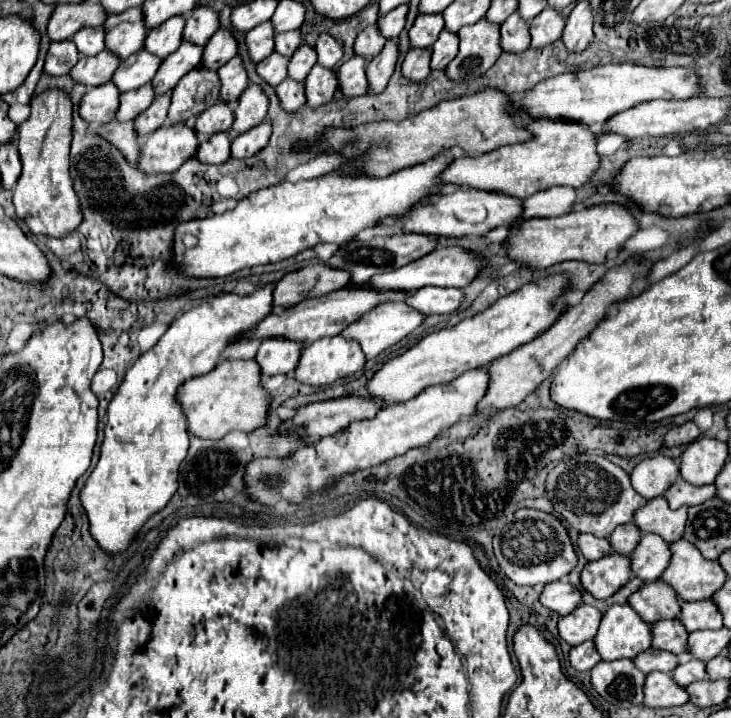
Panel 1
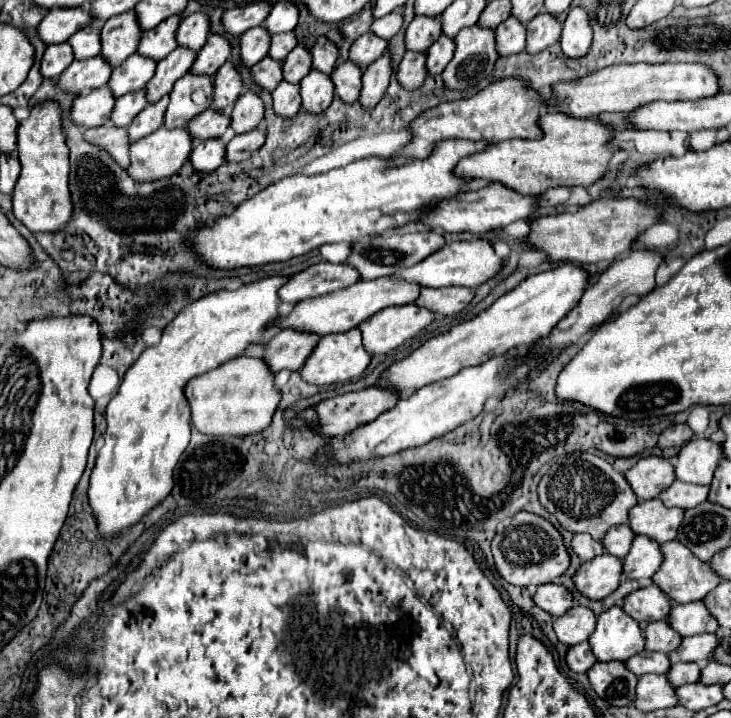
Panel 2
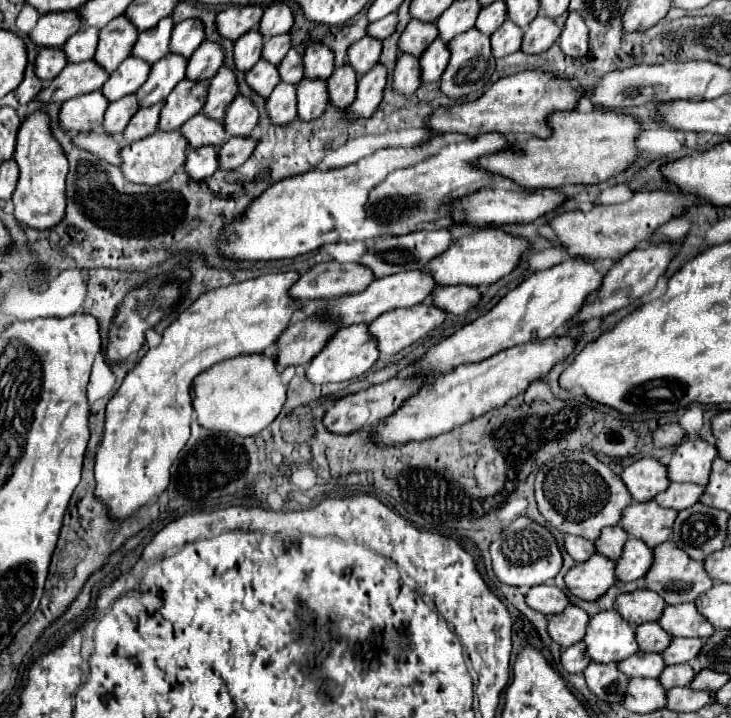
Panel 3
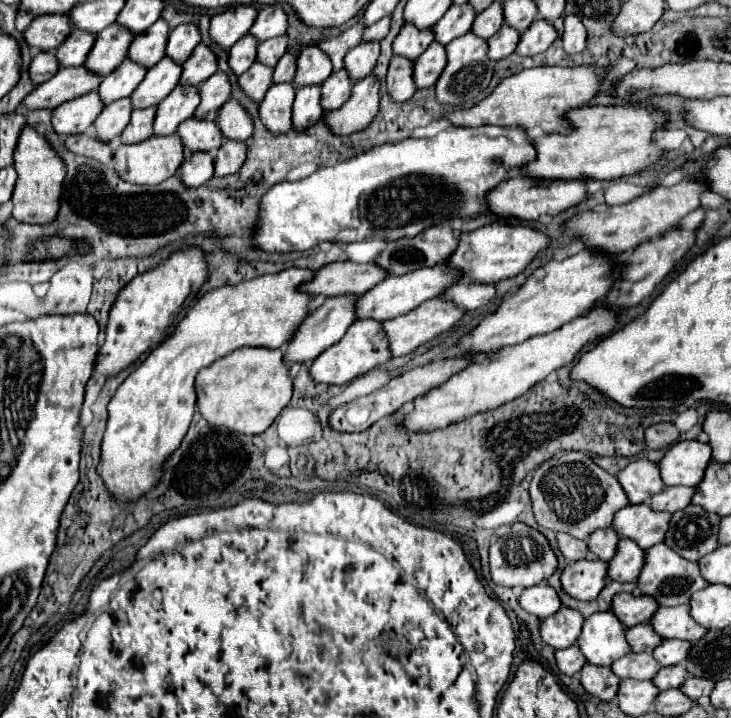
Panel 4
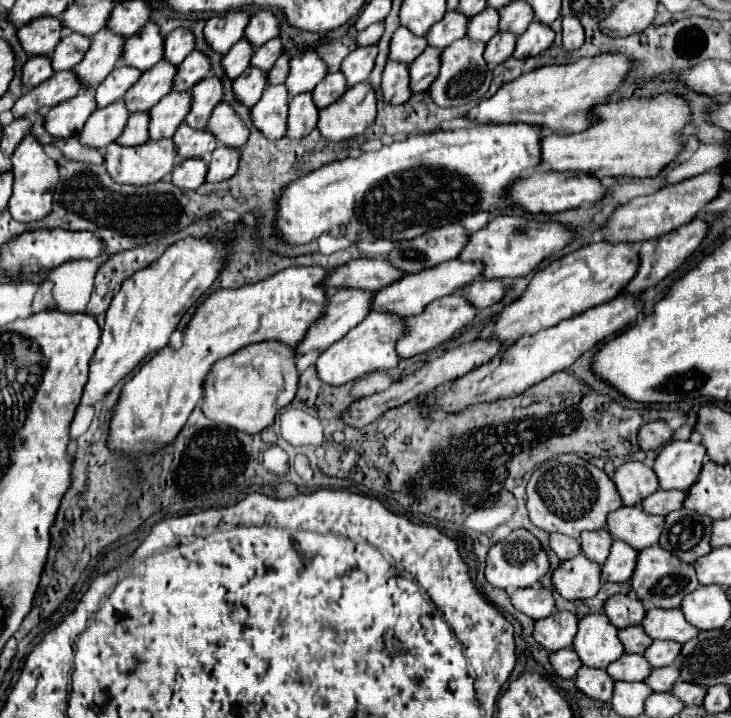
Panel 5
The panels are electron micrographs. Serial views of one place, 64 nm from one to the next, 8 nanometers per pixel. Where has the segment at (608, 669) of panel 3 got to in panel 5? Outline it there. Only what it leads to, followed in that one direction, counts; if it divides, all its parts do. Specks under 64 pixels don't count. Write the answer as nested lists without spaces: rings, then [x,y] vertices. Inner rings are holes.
[[[580,666],[574,680],[576,680],[576,688],[578,688],[580,692],[584,692],[586,696],[594,698],[594,700],[608,702],[608,700],[612,698],[614,680],[612,680],[610,676],[606,676],[606,670]]]

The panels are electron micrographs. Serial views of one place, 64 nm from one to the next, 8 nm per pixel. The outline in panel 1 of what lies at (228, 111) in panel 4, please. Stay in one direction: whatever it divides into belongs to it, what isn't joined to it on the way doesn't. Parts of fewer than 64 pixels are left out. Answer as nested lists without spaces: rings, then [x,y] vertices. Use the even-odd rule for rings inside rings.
[[[248,86],[244,94],[238,100],[238,106],[234,110],[234,124],[232,128],[242,134],[250,128],[258,126],[268,112],[268,98],[260,90],[260,86]]]

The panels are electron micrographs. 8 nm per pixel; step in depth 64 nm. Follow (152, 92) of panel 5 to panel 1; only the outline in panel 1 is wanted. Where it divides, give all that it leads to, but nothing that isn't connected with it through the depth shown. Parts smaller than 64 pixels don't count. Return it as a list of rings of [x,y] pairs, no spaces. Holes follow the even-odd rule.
[[[182,42],[176,52],[172,52],[168,58],[164,58],[156,76],[150,82],[156,96],[172,90],[184,74],[188,74],[192,68],[196,68],[202,60],[202,50],[204,48],[196,48],[188,42]]]

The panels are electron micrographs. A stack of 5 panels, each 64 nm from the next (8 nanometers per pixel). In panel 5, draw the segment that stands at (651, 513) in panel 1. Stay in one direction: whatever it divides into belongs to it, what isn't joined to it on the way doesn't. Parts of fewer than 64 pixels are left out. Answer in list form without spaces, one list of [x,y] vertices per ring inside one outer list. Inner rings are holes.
[[[622,506],[608,514],[608,532],[634,550],[658,544],[662,528],[664,516],[646,514],[640,506]]]

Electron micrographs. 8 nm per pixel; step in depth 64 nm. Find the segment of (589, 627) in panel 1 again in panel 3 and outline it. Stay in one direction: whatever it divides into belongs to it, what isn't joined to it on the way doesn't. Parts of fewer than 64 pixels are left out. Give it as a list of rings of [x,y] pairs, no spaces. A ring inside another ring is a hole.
[[[568,606],[564,612],[550,616],[548,620],[548,634],[550,638],[560,644],[562,648],[568,648],[584,638],[584,628],[588,624],[588,614],[582,608]]]

